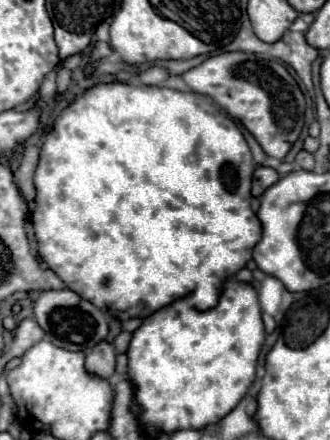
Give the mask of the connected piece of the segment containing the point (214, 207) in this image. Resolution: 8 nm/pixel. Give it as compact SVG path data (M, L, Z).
M103 84L87 90L85 94L77 96L75 102L65 108L53 130L49 132L43 148L41 148L41 160L35 172L35 186L37 186L37 198L35 198L35 214L33 214L33 228L35 238L39 246L41 258L47 262L47 266L63 280L63 284L71 290L75 290L79 296L95 304L99 310L119 318L147 318L153 312L173 304L175 300L181 300L189 294L193 294L201 286L202 294L208 294L208 300L202 301L199 310L211 310L217 306L219 296L223 292L225 282L235 278L235 272L245 268L245 264L251 260L251 252L255 244L261 240L261 224L259 218L251 210L251 176L255 170L253 156L249 152L249 146L241 134L241 130L227 118L219 116L225 114L219 106L215 106L205 96L199 96L195 92L179 92L171 88L151 88L151 86L129 86L129 84Z

